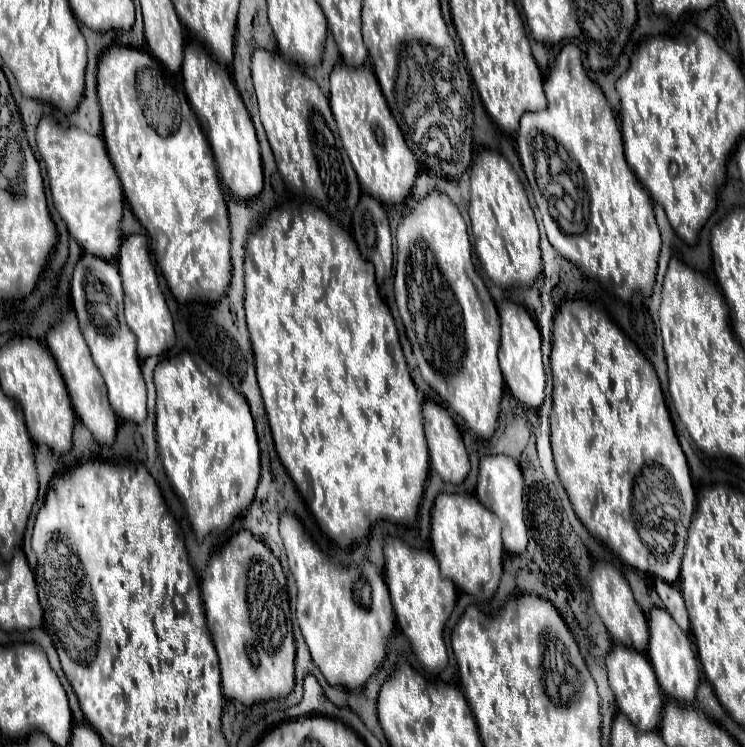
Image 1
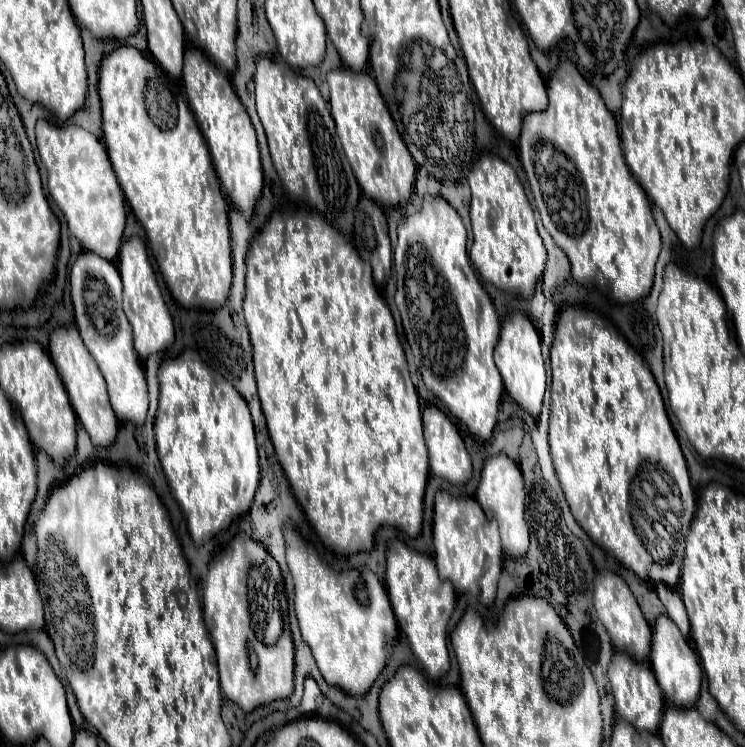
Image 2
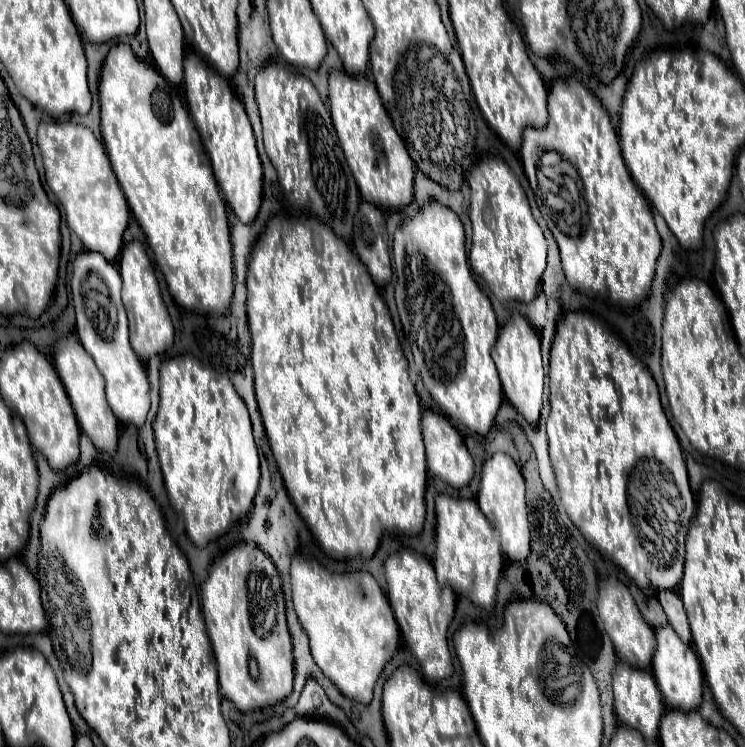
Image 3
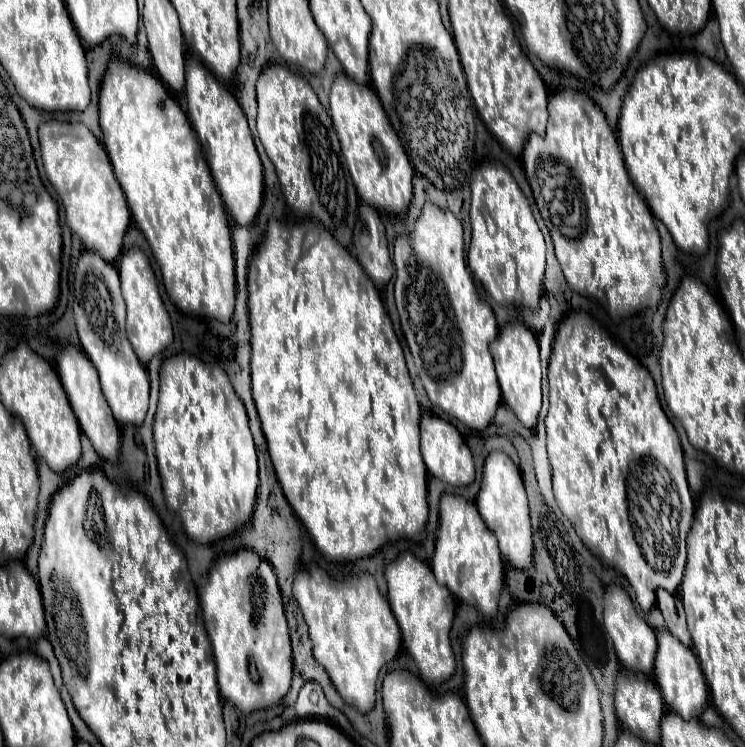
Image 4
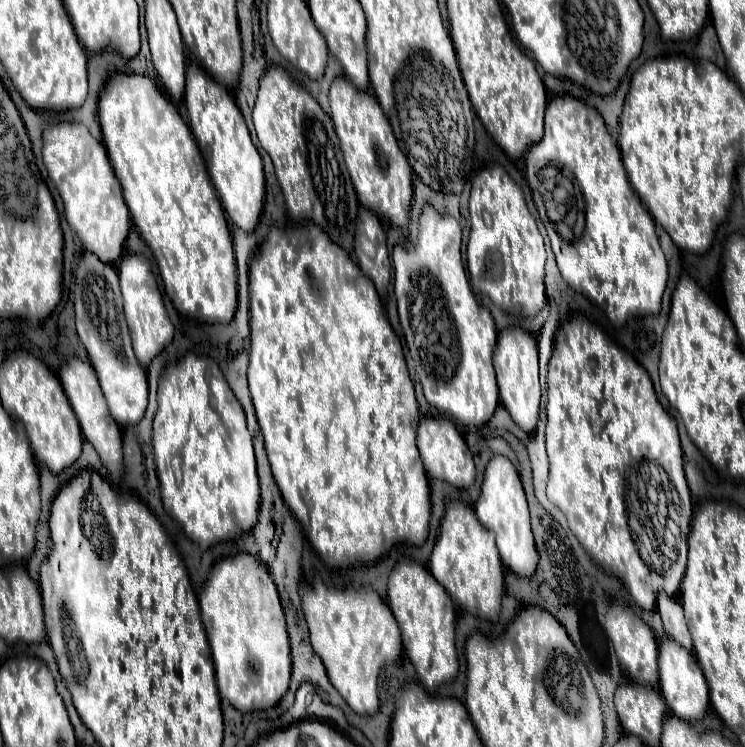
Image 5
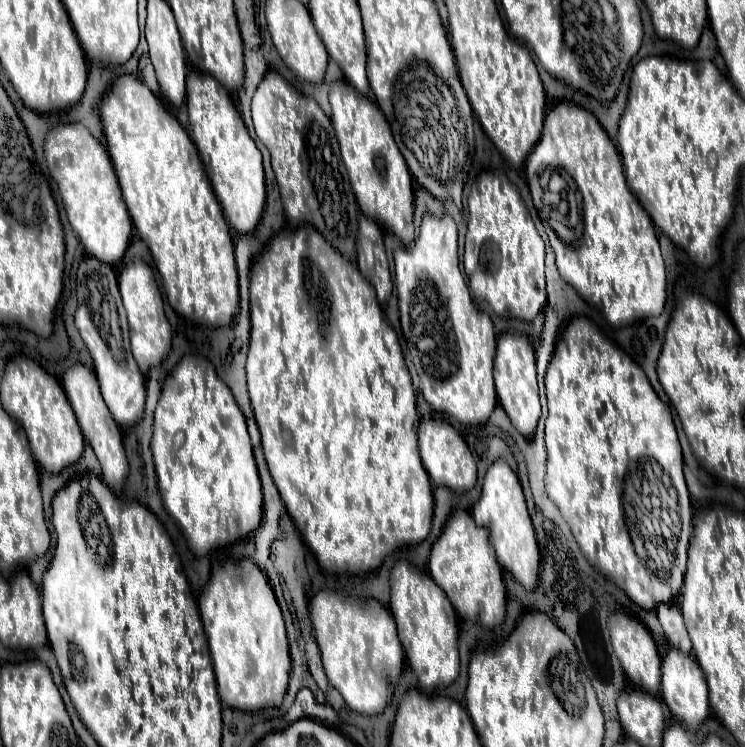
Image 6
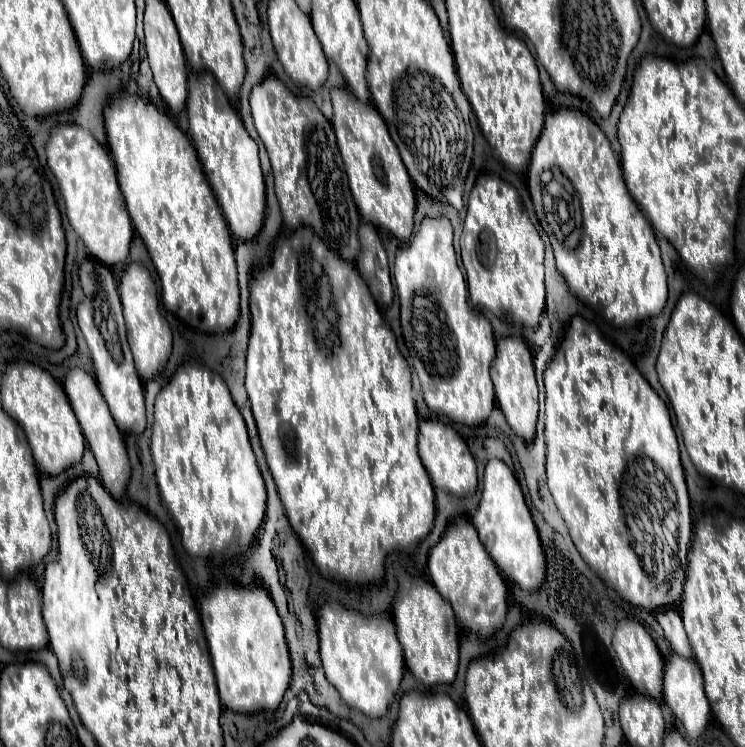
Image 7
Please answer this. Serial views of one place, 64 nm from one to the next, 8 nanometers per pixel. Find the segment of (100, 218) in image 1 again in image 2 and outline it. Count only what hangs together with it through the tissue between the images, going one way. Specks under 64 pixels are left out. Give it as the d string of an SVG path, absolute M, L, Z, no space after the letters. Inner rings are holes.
M40 120L36 124L36 142L40 160L48 170L50 196L64 212L70 232L80 240L84 250L114 260L126 226L126 200L108 154L102 150L102 142L82 126L70 124L58 128L48 120Z

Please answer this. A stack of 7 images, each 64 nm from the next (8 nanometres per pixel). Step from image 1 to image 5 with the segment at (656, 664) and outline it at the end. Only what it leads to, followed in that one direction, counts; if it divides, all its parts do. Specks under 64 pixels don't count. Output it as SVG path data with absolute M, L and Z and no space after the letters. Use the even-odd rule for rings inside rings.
M668 638L668 640L660 642L658 668L660 668L660 692L662 692L668 708L672 710L672 714L686 722L702 720L708 712L710 700L708 700L708 684L704 680L702 668L698 666L696 658L688 650L680 648L680 644L676 644L672 638Z

